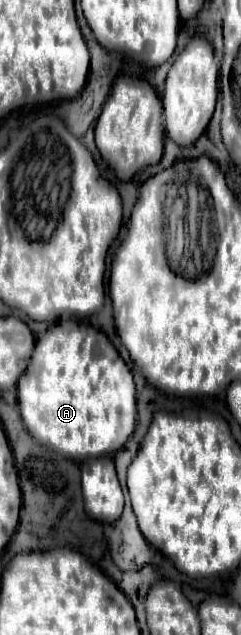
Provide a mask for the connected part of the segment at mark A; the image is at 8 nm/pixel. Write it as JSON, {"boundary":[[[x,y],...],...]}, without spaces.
{"boundary":[[[73,321],[49,327],[45,335],[37,339],[33,359],[17,383],[17,397],[23,423],[33,439],[69,457],[101,457],[115,453],[135,431],[137,407],[133,375],[105,333],[95,327],[77,325]]]}

